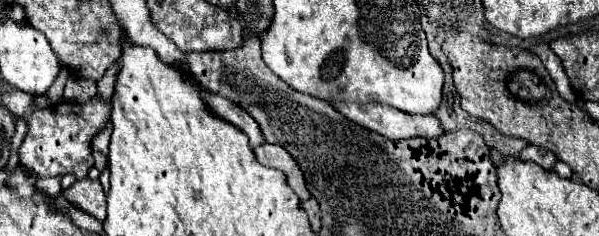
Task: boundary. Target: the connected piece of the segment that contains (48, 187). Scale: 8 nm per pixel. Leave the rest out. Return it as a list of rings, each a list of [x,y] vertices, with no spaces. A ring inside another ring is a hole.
[[[58,175],[50,178],[38,178],[36,187],[38,190],[44,192],[52,198],[56,198],[61,192],[61,178],[63,175]]]

